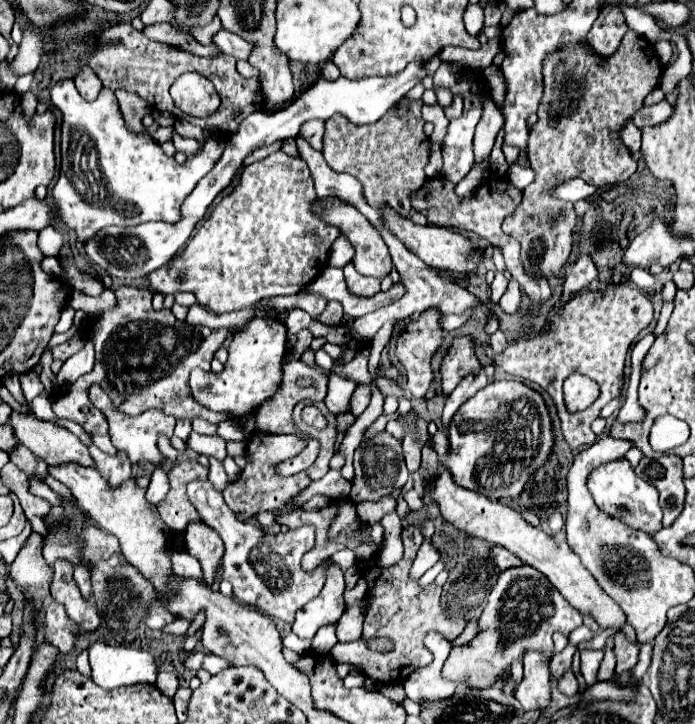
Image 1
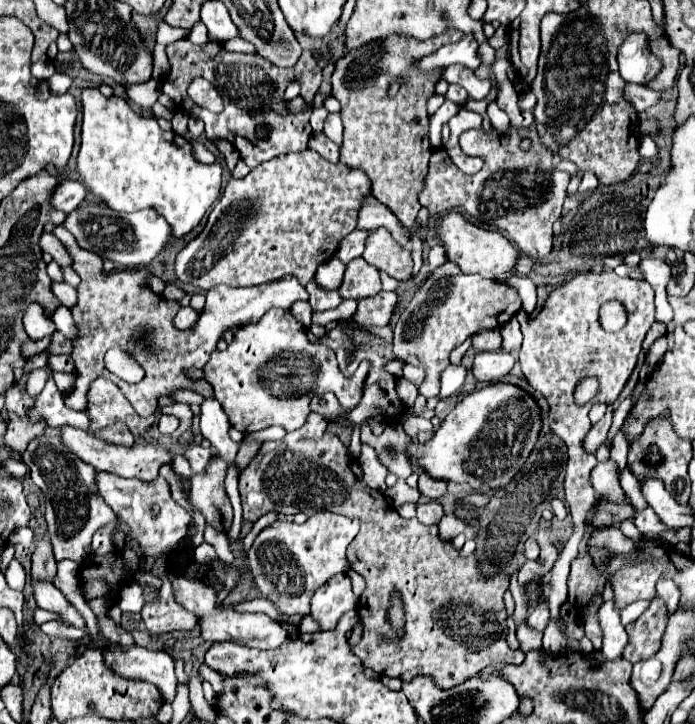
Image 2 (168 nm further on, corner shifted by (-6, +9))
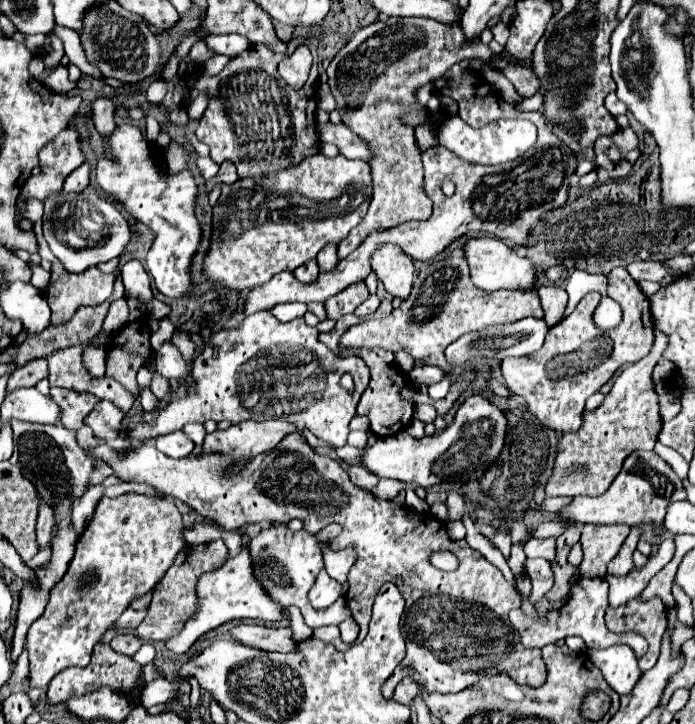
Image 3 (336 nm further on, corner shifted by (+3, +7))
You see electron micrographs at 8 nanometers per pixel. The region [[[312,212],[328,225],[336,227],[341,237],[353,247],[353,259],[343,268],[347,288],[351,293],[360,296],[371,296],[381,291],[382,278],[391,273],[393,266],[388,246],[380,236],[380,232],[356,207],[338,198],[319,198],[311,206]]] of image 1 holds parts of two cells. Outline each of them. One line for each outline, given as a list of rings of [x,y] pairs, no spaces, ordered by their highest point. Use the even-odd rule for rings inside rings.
[[[319,198],[311,206],[312,212],[323,219],[328,225],[336,227],[341,237],[353,247],[351,262],[358,273],[365,276],[376,277],[380,280],[391,273],[393,266],[388,246],[380,236],[380,232],[356,207],[338,198]]]
[[[352,262],[345,264],[343,274],[345,275],[345,281],[347,281],[347,288],[355,295],[371,296],[381,291],[380,279],[358,273]]]

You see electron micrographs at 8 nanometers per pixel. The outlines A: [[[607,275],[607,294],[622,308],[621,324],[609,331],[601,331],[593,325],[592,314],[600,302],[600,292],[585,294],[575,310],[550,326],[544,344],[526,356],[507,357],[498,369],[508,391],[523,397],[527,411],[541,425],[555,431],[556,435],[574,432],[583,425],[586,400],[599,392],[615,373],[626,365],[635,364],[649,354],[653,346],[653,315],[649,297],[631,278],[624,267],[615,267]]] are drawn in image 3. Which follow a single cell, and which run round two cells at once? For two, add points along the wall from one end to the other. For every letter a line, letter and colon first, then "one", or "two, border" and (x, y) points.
A: one

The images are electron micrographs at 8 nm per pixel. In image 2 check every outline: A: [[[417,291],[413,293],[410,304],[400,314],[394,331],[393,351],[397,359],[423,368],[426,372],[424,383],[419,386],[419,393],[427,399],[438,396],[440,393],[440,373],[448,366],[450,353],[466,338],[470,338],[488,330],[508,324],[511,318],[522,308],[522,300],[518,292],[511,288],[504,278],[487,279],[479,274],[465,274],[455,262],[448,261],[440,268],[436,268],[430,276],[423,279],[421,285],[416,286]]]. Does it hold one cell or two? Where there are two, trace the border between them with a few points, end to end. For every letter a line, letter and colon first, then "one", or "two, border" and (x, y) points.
A: one

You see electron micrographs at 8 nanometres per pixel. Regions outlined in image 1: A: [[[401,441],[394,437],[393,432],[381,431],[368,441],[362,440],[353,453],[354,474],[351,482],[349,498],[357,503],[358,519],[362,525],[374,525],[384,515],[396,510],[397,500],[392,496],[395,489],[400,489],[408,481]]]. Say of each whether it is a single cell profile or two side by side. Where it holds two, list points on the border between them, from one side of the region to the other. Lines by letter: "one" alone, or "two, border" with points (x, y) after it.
A: two, border (389, 496), (378, 501), (362, 501), (357, 504)

